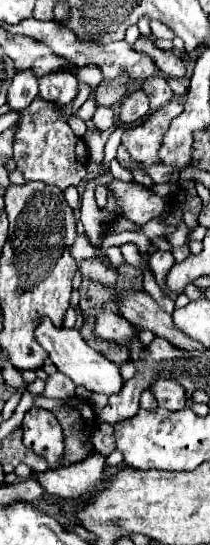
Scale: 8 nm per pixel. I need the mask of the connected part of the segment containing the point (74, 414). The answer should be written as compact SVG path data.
M36 398L34 406L44 406L46 410L54 412L60 426L64 428L64 464L74 464L84 460L92 452L92 428L94 428L94 410L82 398L68 398L68 400L52 400L52 398Z

